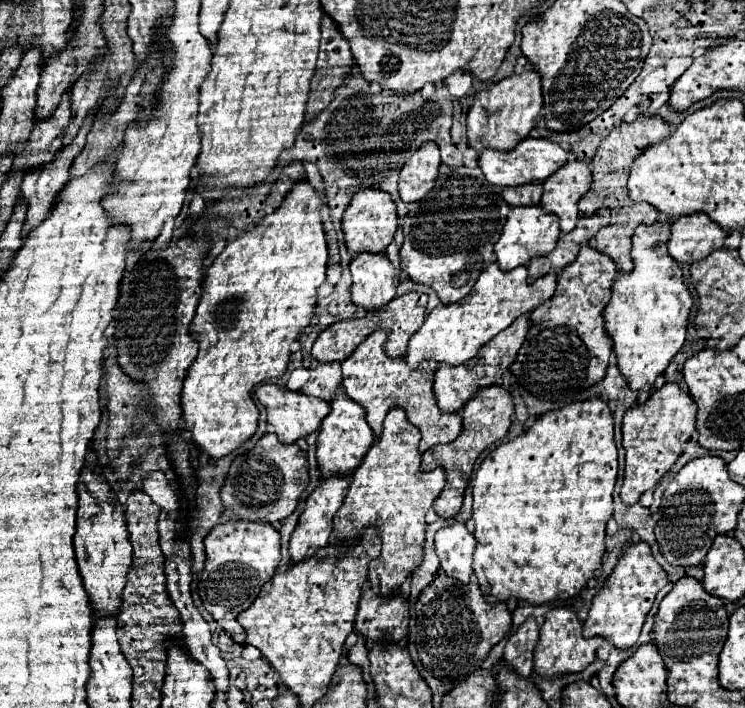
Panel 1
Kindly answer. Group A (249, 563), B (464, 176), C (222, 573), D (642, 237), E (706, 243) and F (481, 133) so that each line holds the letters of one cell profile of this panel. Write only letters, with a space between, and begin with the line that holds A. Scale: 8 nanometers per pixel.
A C
B
D
E
F

